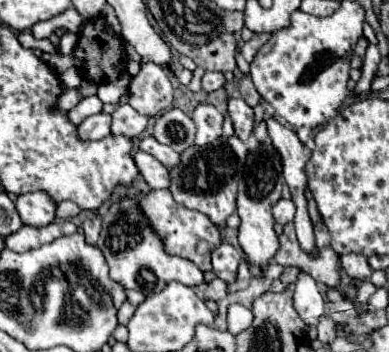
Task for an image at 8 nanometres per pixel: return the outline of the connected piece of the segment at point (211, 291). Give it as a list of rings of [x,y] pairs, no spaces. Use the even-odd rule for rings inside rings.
[[[214,277],[214,279],[208,283],[208,287],[206,287],[206,291],[204,291],[204,297],[206,297],[206,299],[212,299],[212,301],[218,301],[218,299],[222,299],[224,295],[226,295],[226,283],[222,283],[222,279]]]

